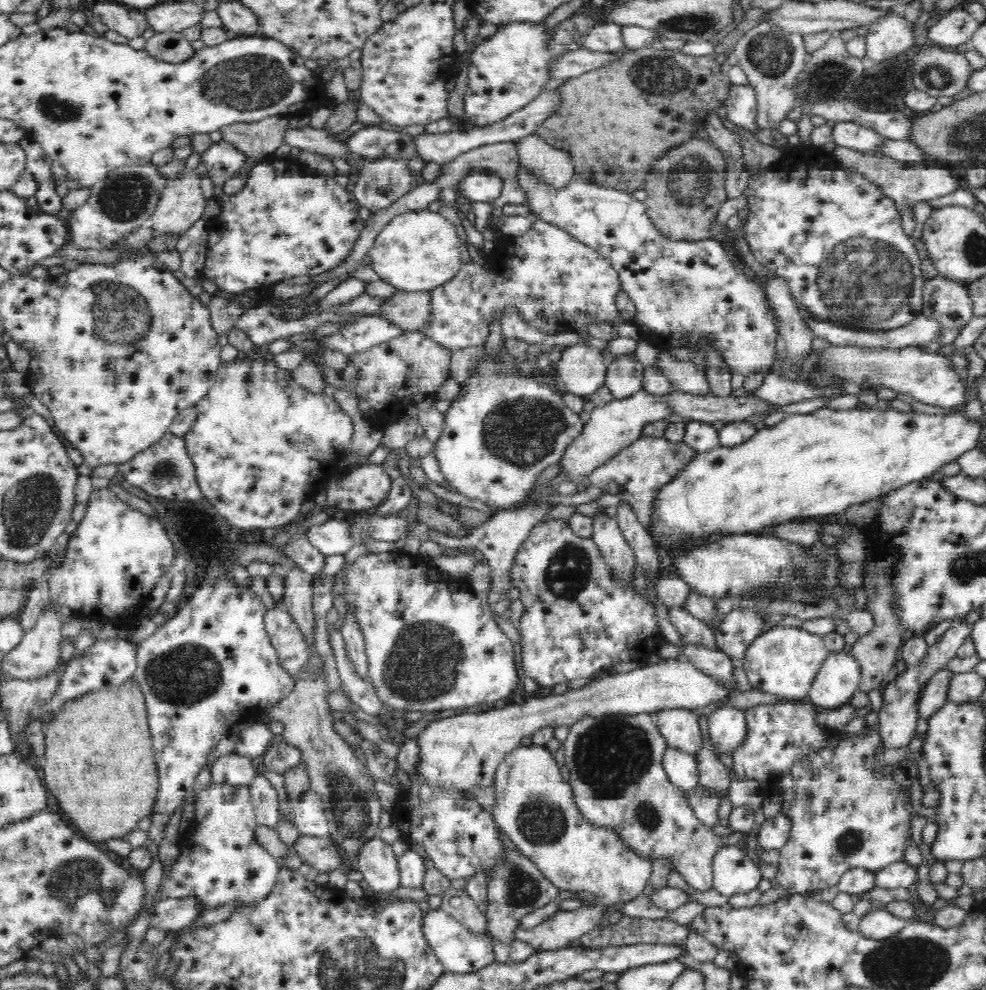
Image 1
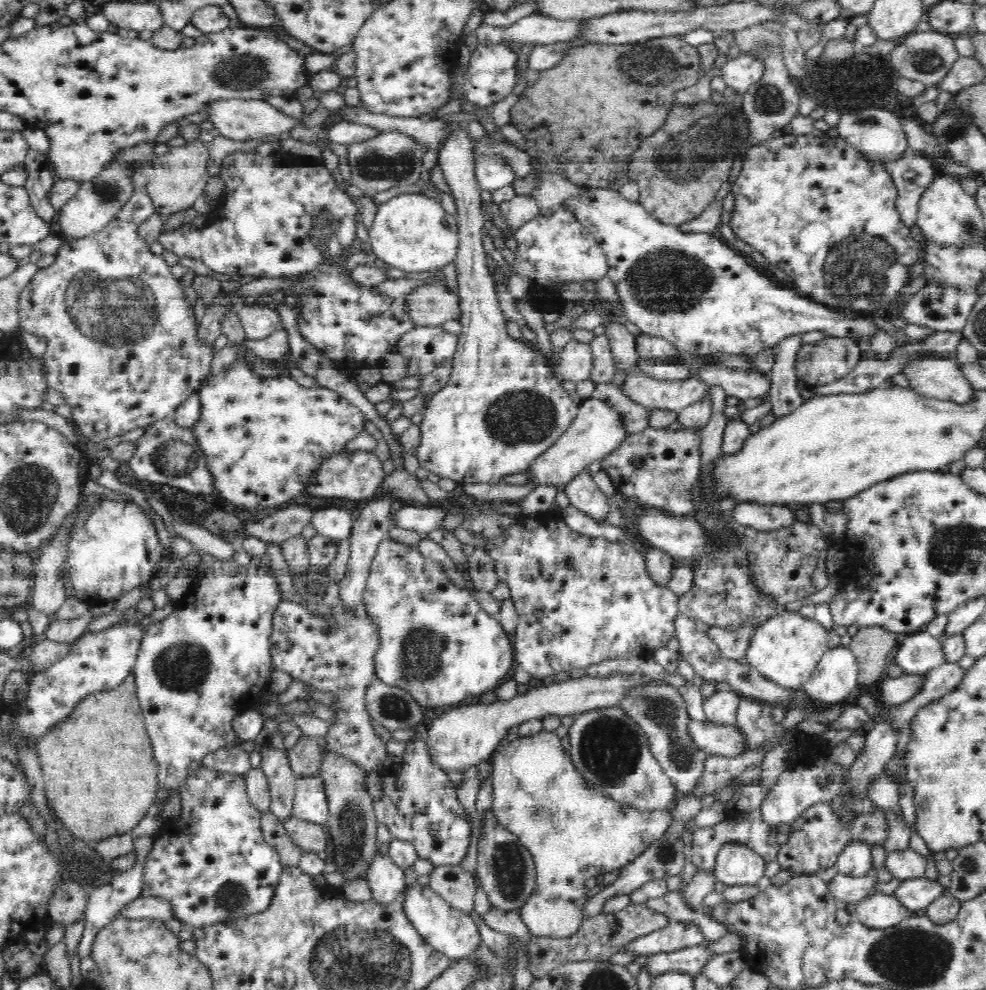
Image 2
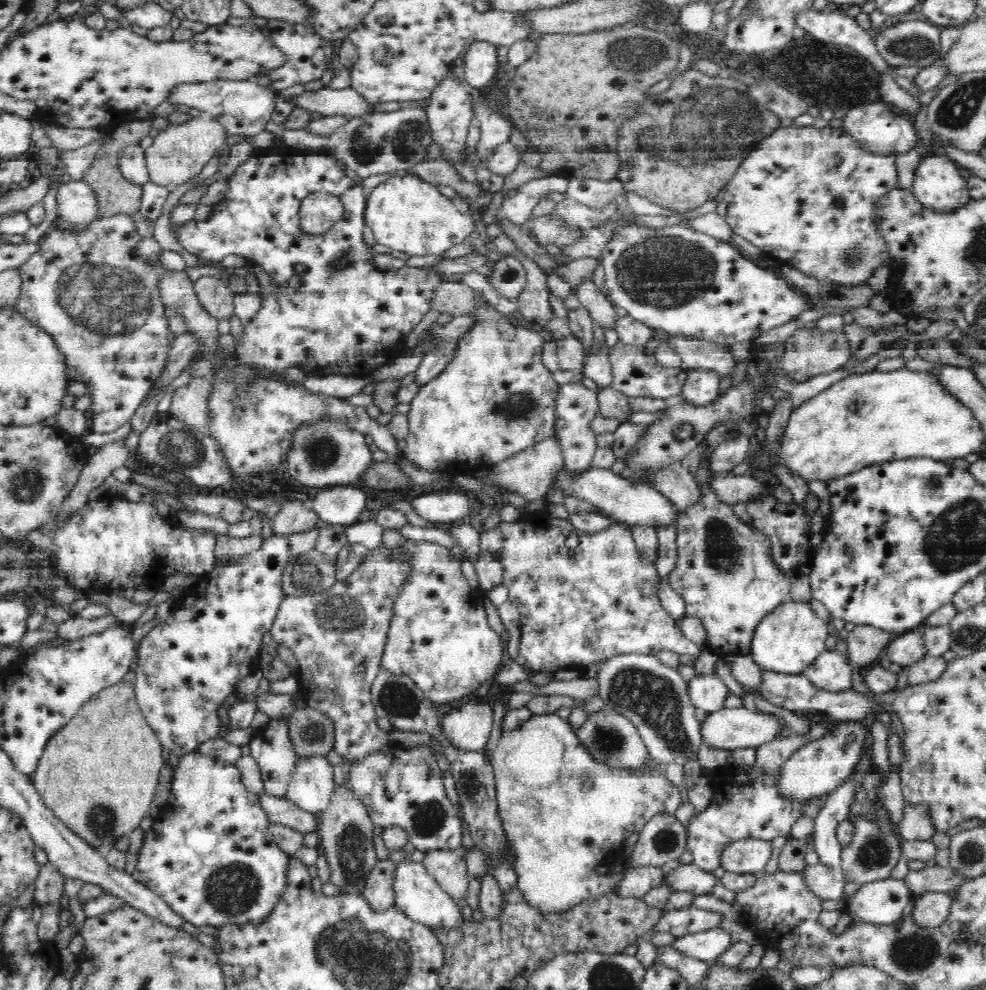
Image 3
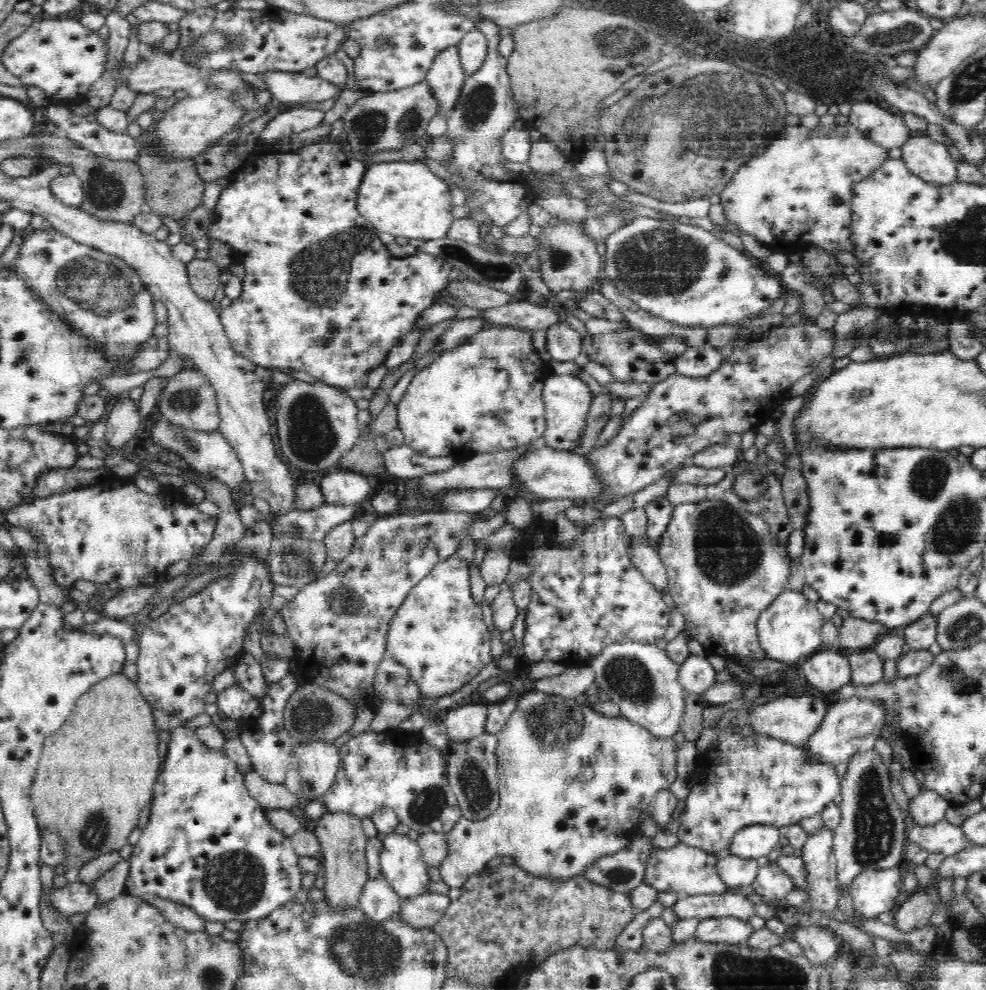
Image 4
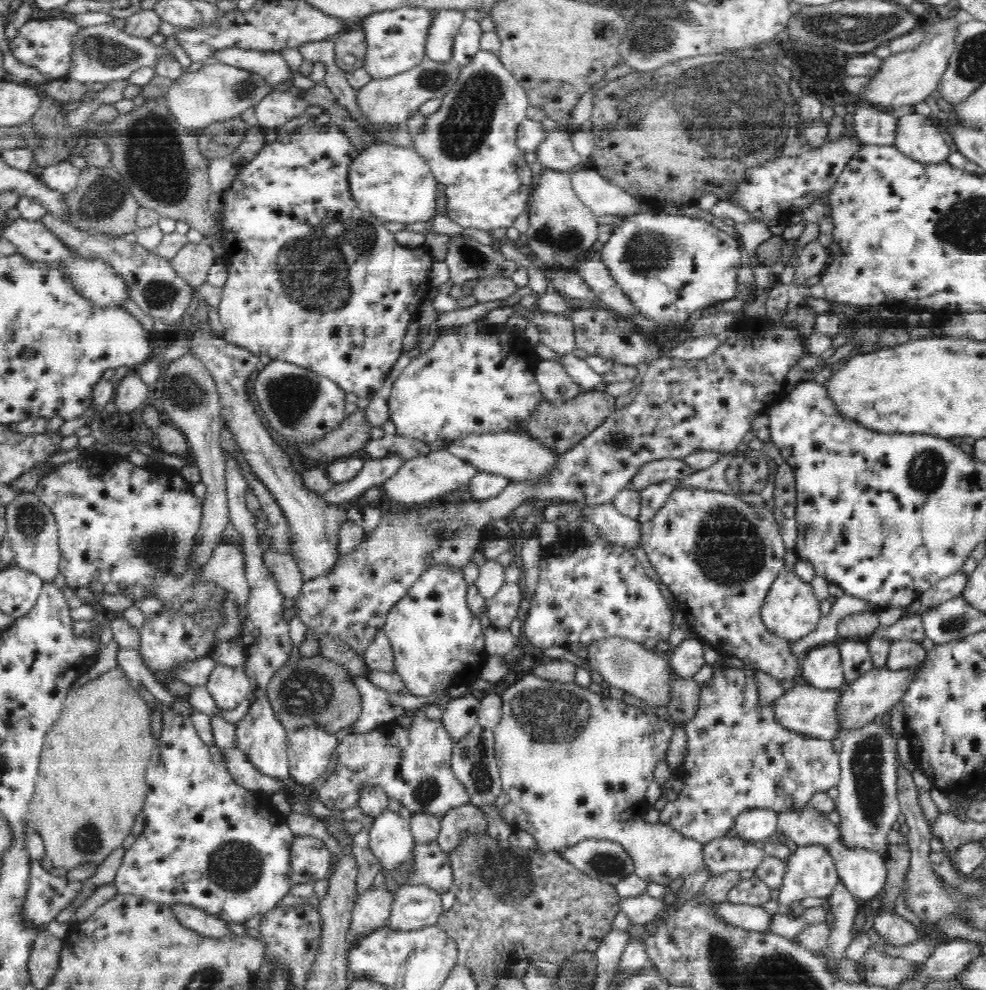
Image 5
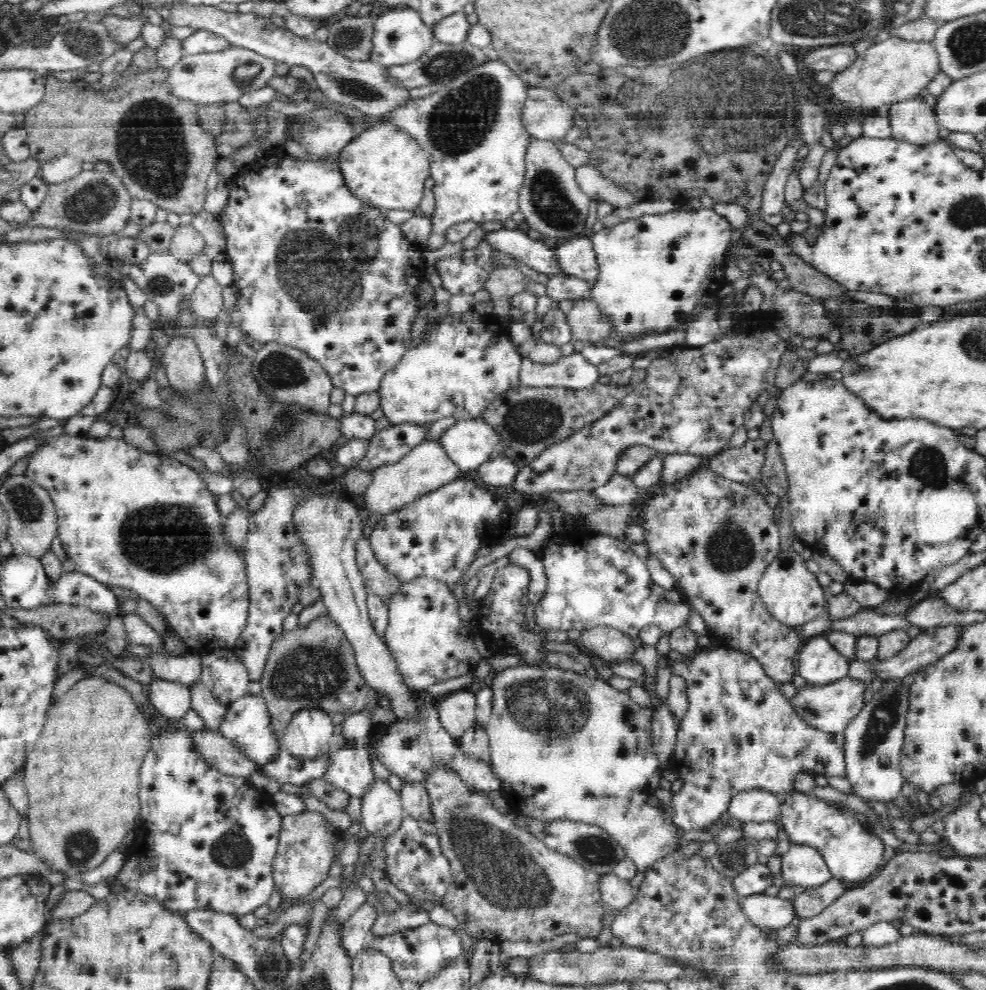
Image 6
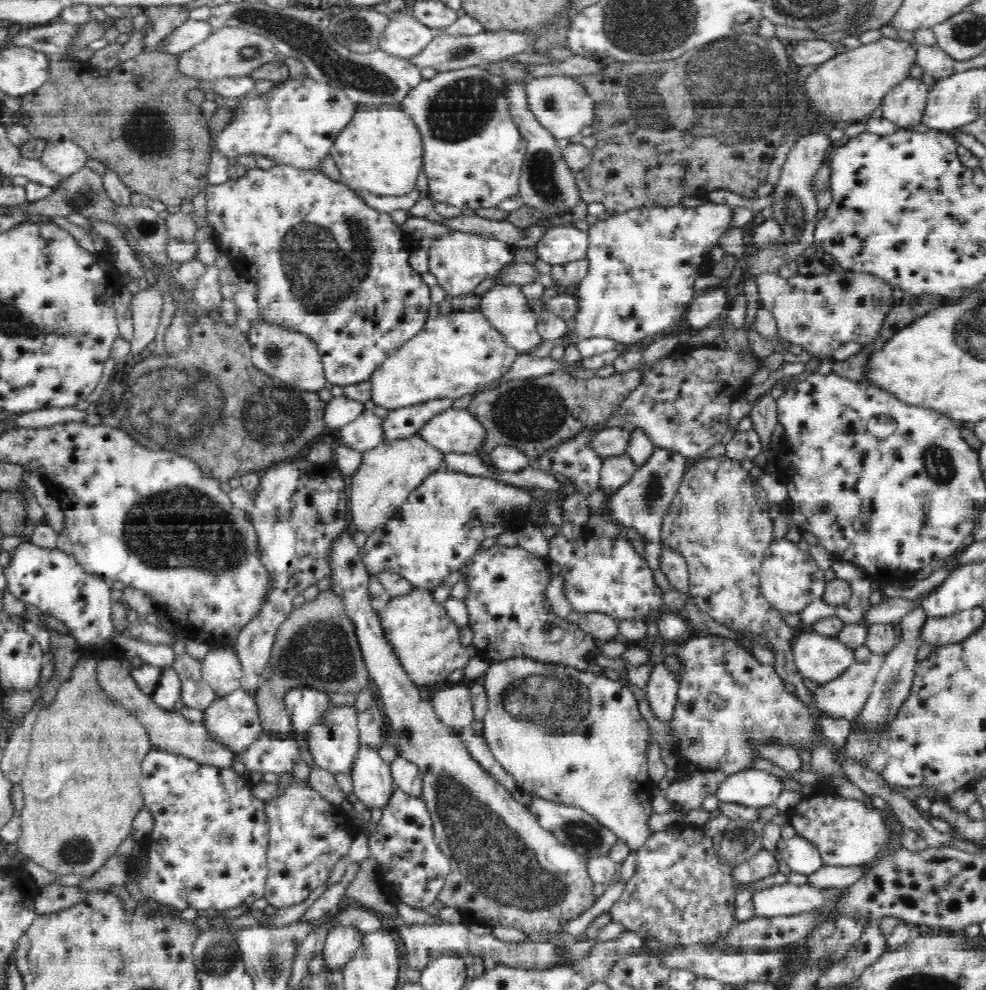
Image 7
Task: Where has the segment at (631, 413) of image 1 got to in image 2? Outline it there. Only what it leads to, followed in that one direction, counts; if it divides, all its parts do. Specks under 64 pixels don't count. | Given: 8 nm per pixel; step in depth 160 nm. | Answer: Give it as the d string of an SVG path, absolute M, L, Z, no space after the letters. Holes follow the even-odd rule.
M590 398L580 404L577 417L562 433L554 445L535 458L532 465L527 466L530 483L537 486L565 485L574 477L588 469L595 460L607 457L619 448L619 444L627 437L626 426L623 425L622 414L611 404L596 398Z

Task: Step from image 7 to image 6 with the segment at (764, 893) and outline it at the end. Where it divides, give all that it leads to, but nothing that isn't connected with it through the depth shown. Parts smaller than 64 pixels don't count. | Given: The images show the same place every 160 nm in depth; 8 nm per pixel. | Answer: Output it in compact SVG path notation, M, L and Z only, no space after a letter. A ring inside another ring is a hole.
M753 894L740 899L740 907L752 924L762 928L783 929L794 918L794 903L780 897Z

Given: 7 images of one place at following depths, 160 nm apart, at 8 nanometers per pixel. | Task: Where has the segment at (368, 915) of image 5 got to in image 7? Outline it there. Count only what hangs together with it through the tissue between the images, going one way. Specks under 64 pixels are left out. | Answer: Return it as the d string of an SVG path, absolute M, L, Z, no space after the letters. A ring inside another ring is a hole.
M354 926L333 927L327 934L323 949L324 966L341 971L352 958L354 951L362 944L363 934Z

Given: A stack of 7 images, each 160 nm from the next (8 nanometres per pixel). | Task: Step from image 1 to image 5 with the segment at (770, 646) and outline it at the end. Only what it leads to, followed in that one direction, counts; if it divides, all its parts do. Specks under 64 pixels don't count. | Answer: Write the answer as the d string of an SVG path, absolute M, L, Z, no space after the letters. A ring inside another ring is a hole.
M786 569L776 578L768 591L768 596L764 599L761 609L761 618L764 622L765 629L769 631L773 637L780 638L781 641L790 644L802 640L804 636L808 636L810 632L816 630L816 626L822 618L819 610L820 601L817 600L812 585L802 581L794 570Z

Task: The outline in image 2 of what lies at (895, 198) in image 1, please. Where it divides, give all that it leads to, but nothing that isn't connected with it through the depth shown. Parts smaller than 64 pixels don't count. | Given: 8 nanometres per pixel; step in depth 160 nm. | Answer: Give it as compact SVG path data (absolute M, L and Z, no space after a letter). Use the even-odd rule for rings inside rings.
M908 149L898 160L883 162L897 189L896 209L908 228L917 222L918 204L928 186L932 186L939 168L929 156Z

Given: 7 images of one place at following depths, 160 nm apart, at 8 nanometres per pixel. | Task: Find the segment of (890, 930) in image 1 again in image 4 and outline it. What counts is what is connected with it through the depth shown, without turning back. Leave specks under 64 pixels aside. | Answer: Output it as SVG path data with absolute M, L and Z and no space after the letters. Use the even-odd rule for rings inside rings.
M899 868L866 869L861 873L849 887L854 910L864 914L866 920L892 910L900 894Z

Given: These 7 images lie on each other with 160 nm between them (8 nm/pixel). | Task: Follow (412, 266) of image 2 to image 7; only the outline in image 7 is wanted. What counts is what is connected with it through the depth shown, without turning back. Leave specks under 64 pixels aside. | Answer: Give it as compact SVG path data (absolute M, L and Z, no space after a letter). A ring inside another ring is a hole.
M357 104L355 117L335 140L329 152L341 174L340 182L350 189L374 192L374 195L404 196L416 186L424 166L420 132L400 104Z

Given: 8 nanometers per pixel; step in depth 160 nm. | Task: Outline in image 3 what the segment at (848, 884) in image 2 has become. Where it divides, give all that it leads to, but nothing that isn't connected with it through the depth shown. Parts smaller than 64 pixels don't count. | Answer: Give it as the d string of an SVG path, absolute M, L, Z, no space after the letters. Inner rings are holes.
M822 863L806 865L802 870L806 888L823 900L842 902L843 890L846 885L841 867L832 868Z

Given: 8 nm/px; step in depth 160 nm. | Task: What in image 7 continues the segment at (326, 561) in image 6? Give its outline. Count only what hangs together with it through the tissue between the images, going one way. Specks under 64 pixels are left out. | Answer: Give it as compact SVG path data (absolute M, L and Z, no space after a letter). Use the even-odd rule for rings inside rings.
M342 534L342 536L338 536L338 538L334 540L334 544L332 544L332 554L330 554L330 560L332 560L331 579L334 580L334 586L331 586L330 589L332 589L335 596L341 598L342 602L345 603L345 615L349 617L350 622L353 622L353 627L360 644L365 666L368 668L369 676L372 676L372 678L376 680L376 686L378 686L378 690L380 690L380 698L378 698L378 700L382 700L382 702L379 705L385 712L386 722L391 727L392 731L396 731L396 740L398 740L400 748L399 756L405 758L407 761L413 762L413 764L420 769L420 776L422 777L423 782L422 798L427 804L427 809L433 822L434 838L436 844L440 847L440 850L448 857L451 866L450 872L447 874L445 886L443 890L440 891L438 899L440 902L443 902L445 906L453 906L456 908L461 914L462 920L466 923L479 924L479 926L483 924L484 926L490 926L491 928L498 925L514 927L523 931L525 934L532 934L535 932L536 934L538 934L538 932L541 934L554 933L558 931L558 926L560 926L560 924L565 924L566 920L576 918L580 912L584 912L584 910L591 907L590 904L594 902L595 883L589 878L587 871L587 856L581 855L573 848L564 846L564 844L558 842L550 831L545 831L544 828L540 826L540 823L536 821L536 817L534 817L526 807L516 801L513 797L513 793L509 793L502 785L496 786L496 782L492 782L492 778L488 778L488 774L484 774L484 770L480 770L480 766L476 766L476 762L472 762L472 755L470 755L469 751L465 749L465 742L463 742L462 738L463 734L461 732L452 732L448 726L440 721L434 710L433 704L430 701L426 702L426 700L422 700L420 697L420 688L412 683L412 680L400 665L397 654L392 647L390 647L390 644L384 635L379 614L372 609L369 598L369 584L372 578L368 574L366 565L362 562L360 556L358 556L358 550L360 549L361 548L356 548L353 536L348 536L348 534Z

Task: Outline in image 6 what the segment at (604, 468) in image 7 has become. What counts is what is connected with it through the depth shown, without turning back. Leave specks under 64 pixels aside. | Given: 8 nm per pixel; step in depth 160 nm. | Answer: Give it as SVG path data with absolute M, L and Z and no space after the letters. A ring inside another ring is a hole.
M617 472L612 474L604 486L596 487L591 493L595 494L604 504L610 505L634 505L641 498L640 490L636 487L632 477Z

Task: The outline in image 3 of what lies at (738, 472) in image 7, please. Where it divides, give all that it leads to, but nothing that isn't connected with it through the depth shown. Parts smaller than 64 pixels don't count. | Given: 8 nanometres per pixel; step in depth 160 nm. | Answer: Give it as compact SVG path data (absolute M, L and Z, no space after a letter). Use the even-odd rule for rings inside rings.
M709 451L703 454L694 476L702 491L700 502L685 508L675 524L676 566L667 580L684 599L686 615L698 618L706 629L706 649L719 657L748 655L755 629L768 614L790 600L793 583L774 563L766 534L740 520L707 484L710 477L716 477L707 466L710 455Z

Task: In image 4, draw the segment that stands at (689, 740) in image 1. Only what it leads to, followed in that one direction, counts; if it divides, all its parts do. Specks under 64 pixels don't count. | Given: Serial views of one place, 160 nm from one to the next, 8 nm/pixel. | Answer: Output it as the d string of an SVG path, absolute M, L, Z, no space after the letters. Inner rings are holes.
M810 693L779 696L758 706L758 708L754 708L752 714L750 714L750 724L756 730L754 734L762 734L768 738L776 738L782 742L805 748L810 738L822 724L829 705L830 703L827 703L821 697L816 697Z

